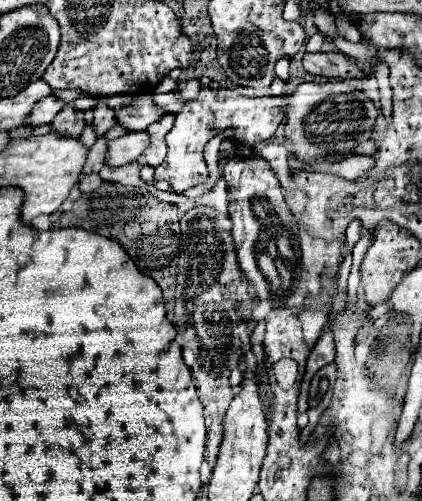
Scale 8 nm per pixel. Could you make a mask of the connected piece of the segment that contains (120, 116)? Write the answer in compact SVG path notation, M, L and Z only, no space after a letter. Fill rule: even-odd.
M143 93L129 105L121 105L115 111L115 119L127 131L145 131L151 123L161 119L161 111L153 105L153 93Z

